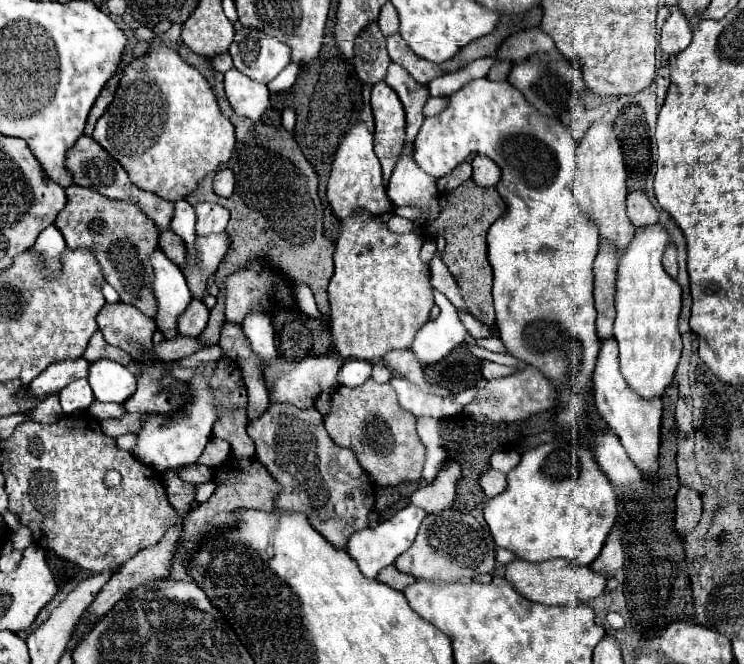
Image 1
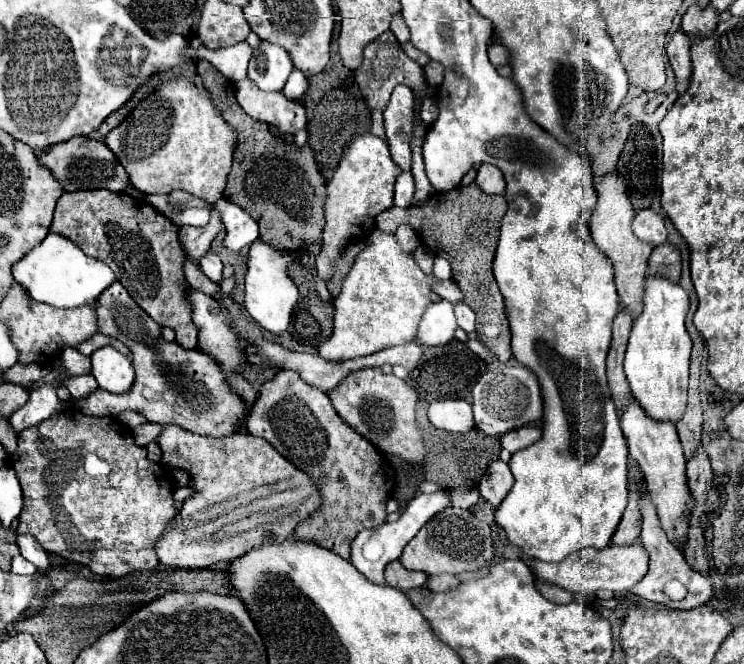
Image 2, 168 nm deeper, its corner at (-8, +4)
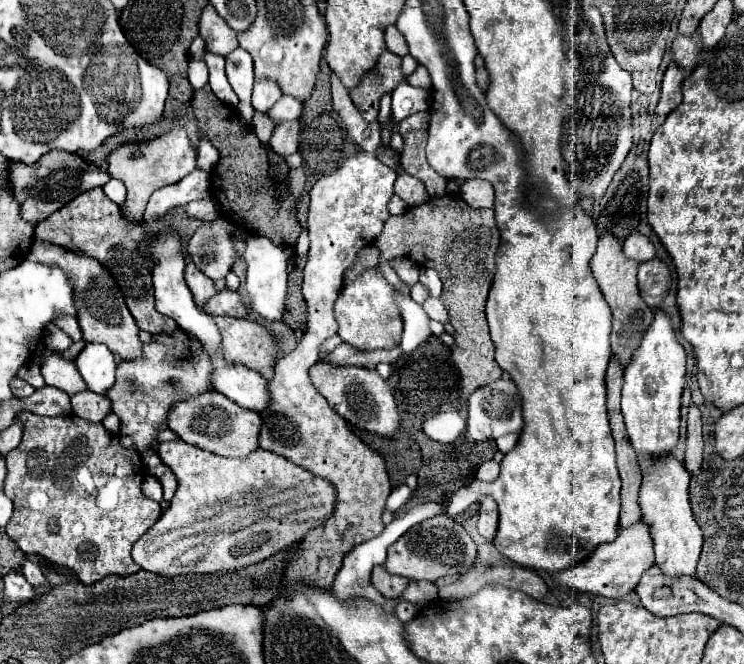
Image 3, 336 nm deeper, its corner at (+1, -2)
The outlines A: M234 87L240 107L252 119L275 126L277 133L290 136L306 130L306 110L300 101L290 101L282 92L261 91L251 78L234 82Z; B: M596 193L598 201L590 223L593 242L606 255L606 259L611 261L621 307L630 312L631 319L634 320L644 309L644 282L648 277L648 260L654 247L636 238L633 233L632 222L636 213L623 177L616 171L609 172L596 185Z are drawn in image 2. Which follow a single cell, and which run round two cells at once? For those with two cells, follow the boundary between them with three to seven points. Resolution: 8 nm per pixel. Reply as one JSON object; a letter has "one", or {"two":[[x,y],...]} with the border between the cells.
{"A":"one","B":"one"}

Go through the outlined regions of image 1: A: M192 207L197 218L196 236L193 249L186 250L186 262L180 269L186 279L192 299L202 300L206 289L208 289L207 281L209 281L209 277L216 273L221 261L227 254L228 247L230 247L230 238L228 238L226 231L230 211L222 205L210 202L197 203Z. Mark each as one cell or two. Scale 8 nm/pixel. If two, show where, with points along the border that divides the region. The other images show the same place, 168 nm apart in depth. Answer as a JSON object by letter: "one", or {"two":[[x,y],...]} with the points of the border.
{"A":{"two":[[225,230],[205,235],[196,234]]}}

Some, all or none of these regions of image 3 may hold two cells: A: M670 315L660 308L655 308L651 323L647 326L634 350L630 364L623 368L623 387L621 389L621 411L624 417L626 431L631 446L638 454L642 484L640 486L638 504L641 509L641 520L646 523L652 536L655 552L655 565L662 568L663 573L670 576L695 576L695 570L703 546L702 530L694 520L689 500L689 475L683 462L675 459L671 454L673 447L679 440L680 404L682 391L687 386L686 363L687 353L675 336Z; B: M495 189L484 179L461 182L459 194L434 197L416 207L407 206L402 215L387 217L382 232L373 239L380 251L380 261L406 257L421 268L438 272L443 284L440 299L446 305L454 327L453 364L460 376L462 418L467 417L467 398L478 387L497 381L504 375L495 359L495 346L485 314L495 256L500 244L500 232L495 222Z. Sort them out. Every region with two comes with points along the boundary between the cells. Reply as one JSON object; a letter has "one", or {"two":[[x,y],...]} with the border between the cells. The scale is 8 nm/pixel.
{"A":{"two":[[670,453],[667,452],[659,455],[641,453],[638,455]]},"B":{"two":[[459,193],[475,208],[492,208]]}}

